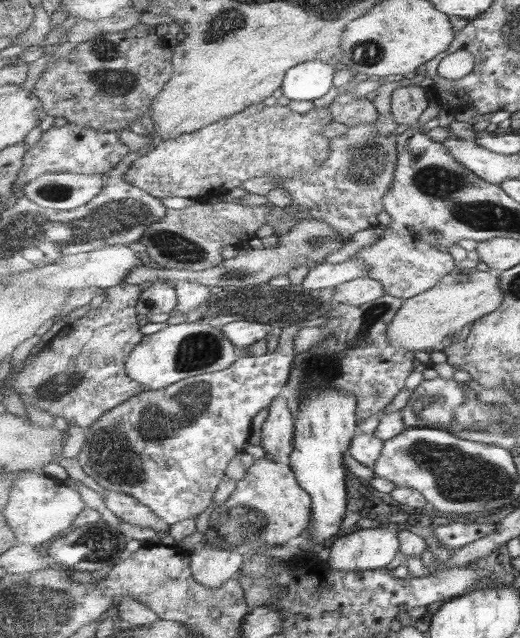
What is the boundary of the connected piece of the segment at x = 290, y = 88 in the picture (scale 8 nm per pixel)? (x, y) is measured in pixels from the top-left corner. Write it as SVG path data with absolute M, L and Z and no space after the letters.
M318 59L306 61L290 69L283 80L282 93L293 101L315 101L321 99L329 93L329 89L334 85L335 66L324 65Z

